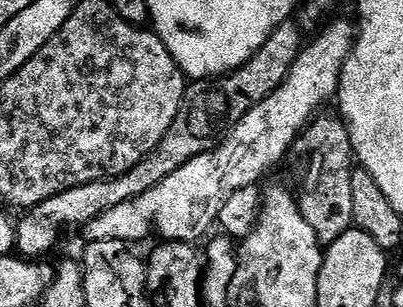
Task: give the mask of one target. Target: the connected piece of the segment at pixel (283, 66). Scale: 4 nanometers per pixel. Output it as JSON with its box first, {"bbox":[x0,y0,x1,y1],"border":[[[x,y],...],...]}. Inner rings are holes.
{"bbox":[16,22,303,258],"border":[[[286,22],[273,31],[271,38],[251,59],[243,66],[239,66],[228,76],[214,76],[212,80],[195,80],[186,87],[185,97],[181,103],[179,114],[175,114],[175,122],[171,122],[171,130],[163,134],[163,142],[151,150],[131,170],[121,176],[107,180],[87,182],[83,186],[75,186],[66,192],[55,194],[38,204],[17,224],[16,251],[25,258],[41,258],[57,244],[61,231],[68,224],[84,226],[90,223],[107,210],[119,206],[123,202],[131,202],[139,198],[139,194],[147,194],[163,178],[175,174],[179,166],[191,162],[191,158],[199,158],[199,154],[207,154],[212,148],[217,147],[226,134],[246,116],[263,98],[267,98],[287,78],[295,58],[301,52],[303,39],[301,32],[293,25]]]}

